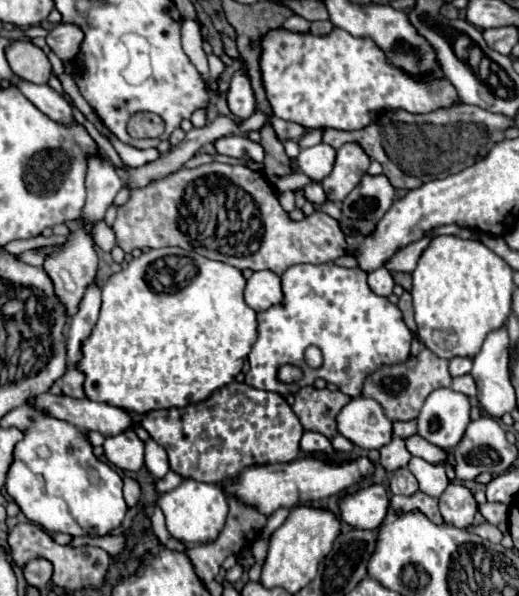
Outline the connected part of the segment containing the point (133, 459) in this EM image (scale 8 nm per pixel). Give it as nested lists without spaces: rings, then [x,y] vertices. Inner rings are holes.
[[[134,431],[106,437],[104,451],[108,461],[122,471],[140,471],[144,467],[144,441]]]

